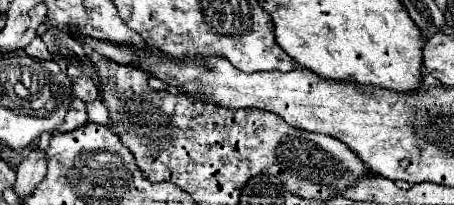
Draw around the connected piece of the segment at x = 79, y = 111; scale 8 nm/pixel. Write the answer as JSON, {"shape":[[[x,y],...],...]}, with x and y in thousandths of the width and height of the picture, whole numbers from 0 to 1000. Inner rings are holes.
{"shape":[[[161,483],[152,551],[143,561],[139,610],[130,620],[130,639],[165,639],[174,620],[187,620],[196,600],[192,541],[187,541],[187,502],[178,483]]]}

